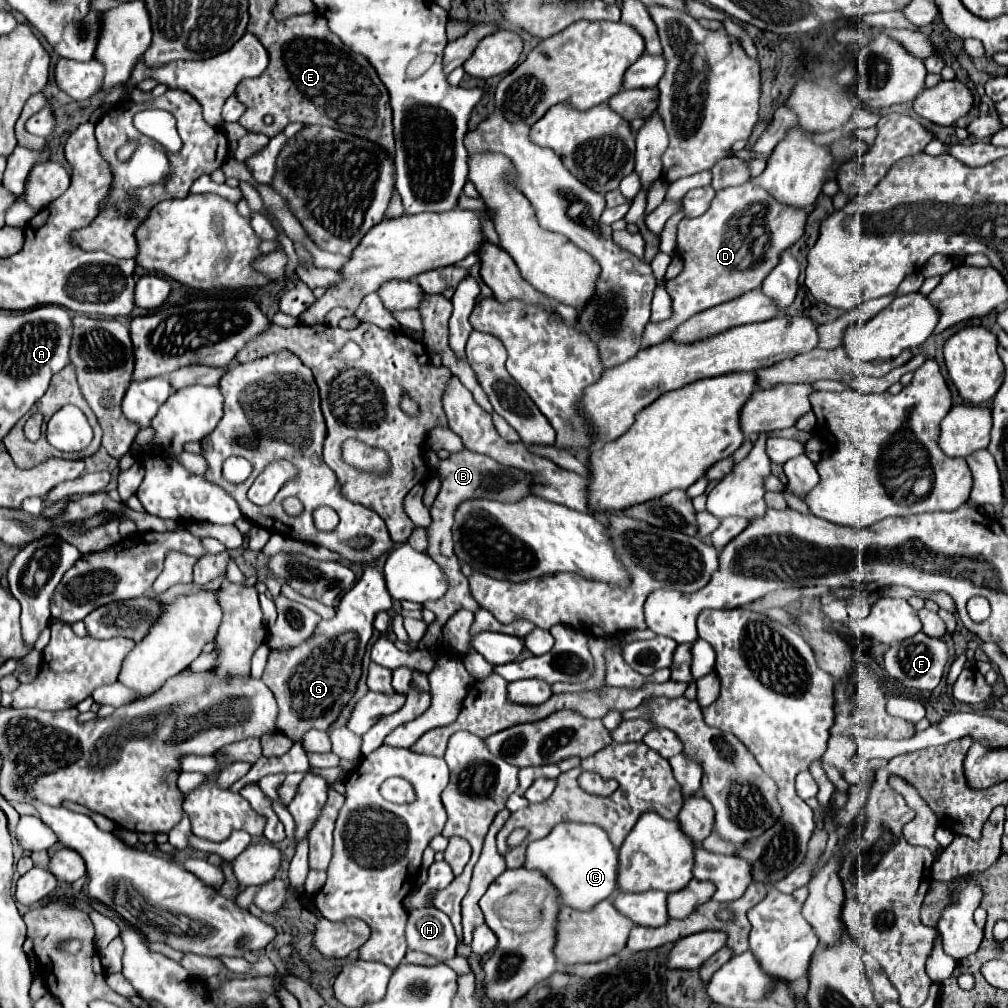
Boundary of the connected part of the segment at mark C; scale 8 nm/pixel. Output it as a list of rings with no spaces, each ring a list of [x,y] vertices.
[[[561,822],[545,838],[527,846],[525,868],[541,870],[559,890],[561,904],[589,910],[617,890],[619,848],[601,826],[583,822]]]

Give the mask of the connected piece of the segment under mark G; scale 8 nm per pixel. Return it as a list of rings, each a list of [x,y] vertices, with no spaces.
[[[367,566],[361,580],[341,598],[335,620],[321,620],[315,636],[289,652],[271,650],[263,682],[275,694],[279,704],[277,726],[281,734],[297,742],[311,728],[329,730],[341,708],[355,694],[373,620],[381,610],[391,610],[391,596],[387,592],[383,572],[375,566]]]

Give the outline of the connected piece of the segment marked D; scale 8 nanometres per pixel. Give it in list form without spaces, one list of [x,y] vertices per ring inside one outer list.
[[[749,182],[719,190],[705,214],[683,218],[677,224],[677,252],[683,258],[683,270],[677,278],[667,280],[673,314],[663,322],[649,322],[641,346],[659,344],[691,316],[759,288],[765,276],[777,266],[781,252],[803,236],[805,220],[805,210],[783,206]]]

